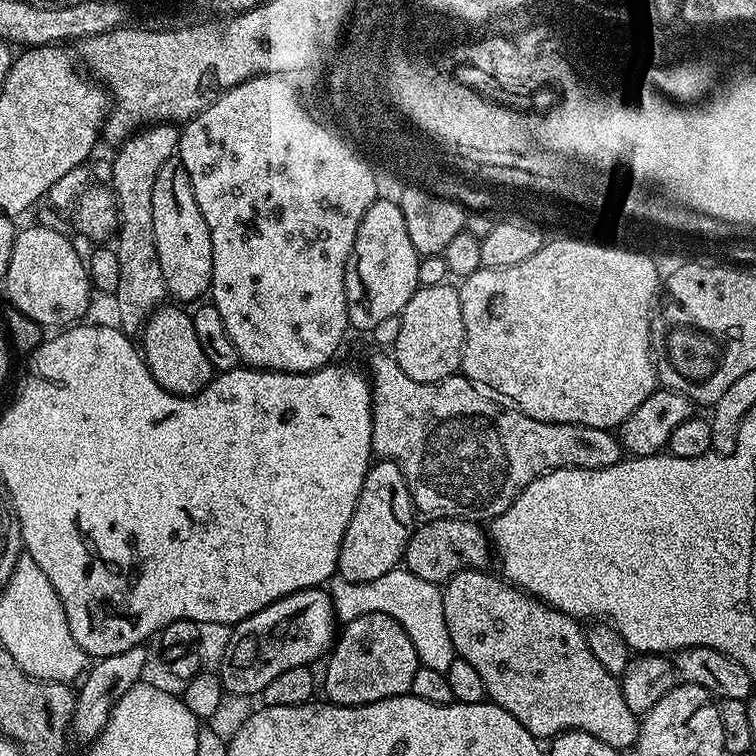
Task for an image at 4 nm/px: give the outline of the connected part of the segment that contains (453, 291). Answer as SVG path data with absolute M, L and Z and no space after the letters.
M428 284L416 289L400 312L394 355L414 382L438 382L461 371L464 363L464 323L460 290L453 284Z

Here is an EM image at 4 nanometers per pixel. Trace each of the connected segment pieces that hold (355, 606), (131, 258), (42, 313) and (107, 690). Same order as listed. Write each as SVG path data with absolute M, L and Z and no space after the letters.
M397 566L390 569L382 578L374 578L374 582L350 582L339 578L330 584L332 610L337 621L349 624L354 618L362 618L362 614L386 614L406 630L410 642L414 642L414 650L418 654L421 665L430 670L444 672L454 658L450 634L444 625L442 602L444 593L439 584L413 582L414 577L407 568Z
M172 122L149 124L135 132L119 145L116 157L112 160L112 182L110 188L115 192L119 206L118 235L114 247L118 254L118 290L114 294L116 312L120 315L119 327L127 336L135 337L143 333L144 322L157 306L165 303L168 296L166 278L162 278L162 266L158 262L158 246L154 246L154 178L167 160L177 155L180 147L181 129Z
M23 228L16 233L14 250L10 254L10 266L2 278L2 284L8 291L7 303L17 308L22 314L34 318L48 330L63 330L75 326L85 319L88 303L94 297L92 279L88 276L88 266L85 257L56 228Z
M141 646L122 650L122 654L99 657L87 669L86 675L79 685L81 688L78 688L76 692L76 709L72 715L70 729L70 736L73 741L76 739L78 743L84 744L83 746L88 746L93 740L100 737L118 698L122 698L122 694L126 694L126 690L130 690L134 685L141 683L143 676L140 675L143 674L144 667L148 664L146 649L147 647Z

